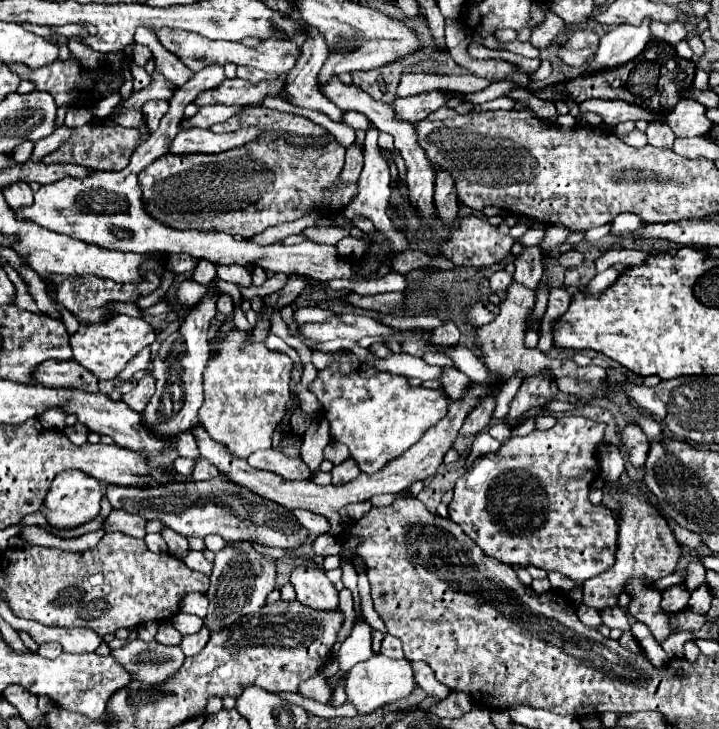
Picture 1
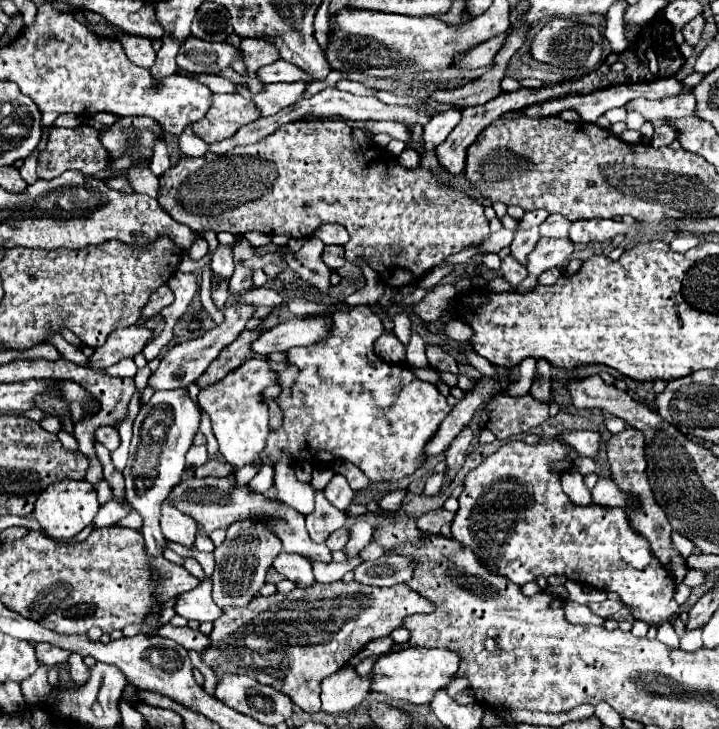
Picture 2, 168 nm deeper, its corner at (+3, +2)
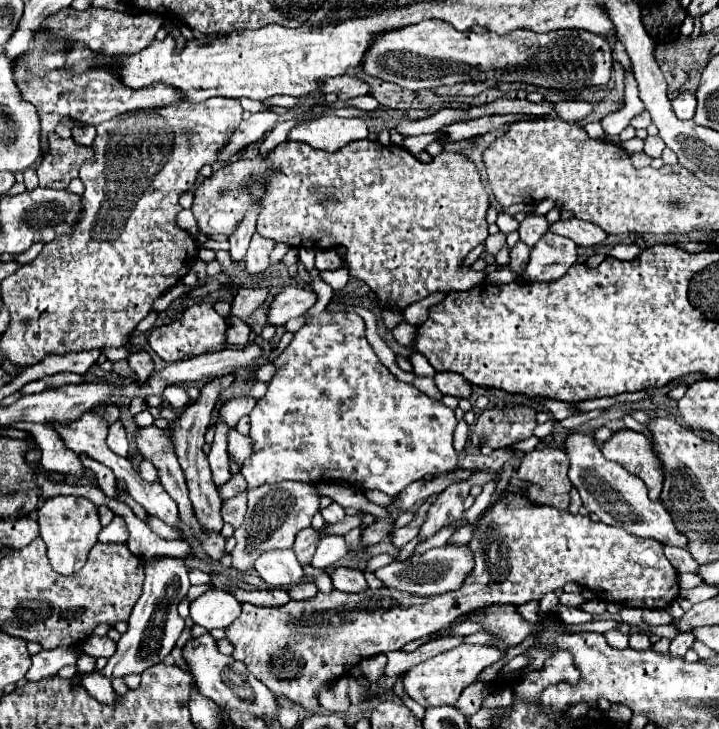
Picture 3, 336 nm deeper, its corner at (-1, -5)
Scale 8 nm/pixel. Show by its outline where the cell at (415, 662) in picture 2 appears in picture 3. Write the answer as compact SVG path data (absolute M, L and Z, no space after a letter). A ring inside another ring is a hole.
M459 645L451 651L445 651L437 657L431 657L417 667L409 669L405 675L405 691L411 699L415 699L423 707L431 705L455 705L461 691L477 679L477 675L497 663L505 657L505 651L499 651L497 647L485 647L485 645Z

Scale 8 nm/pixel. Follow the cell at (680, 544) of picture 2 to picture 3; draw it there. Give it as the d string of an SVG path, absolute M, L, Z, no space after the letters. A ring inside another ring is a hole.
M665 547L665 557L671 561L671 565L679 571L679 573L693 573L699 565L697 561L691 557L691 553L687 549L679 549L679 547Z

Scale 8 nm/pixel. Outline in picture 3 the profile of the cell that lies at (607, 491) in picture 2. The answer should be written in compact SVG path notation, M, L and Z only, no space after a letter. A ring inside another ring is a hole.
M569 433L567 439L563 441L563 447L569 457L569 473L567 473L569 481L579 491L583 507L589 513L595 513L599 517L599 521L603 521L605 525L621 527L621 529L629 531L631 535L649 537L663 545L675 545L675 547L687 549L687 545L689 545L687 537L677 531L667 509L661 503L657 503L657 501L653 503L647 497L645 483L639 477L631 475L623 465L605 459L601 449L589 435Z

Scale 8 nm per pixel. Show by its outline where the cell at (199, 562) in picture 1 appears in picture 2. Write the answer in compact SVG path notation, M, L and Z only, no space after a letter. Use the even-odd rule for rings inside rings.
M165 504L161 508L161 530L163 530L163 536L167 540L173 540L189 550L193 550L195 546L195 534L197 534L197 528L195 528L195 520L191 520L191 516L175 510L173 506Z

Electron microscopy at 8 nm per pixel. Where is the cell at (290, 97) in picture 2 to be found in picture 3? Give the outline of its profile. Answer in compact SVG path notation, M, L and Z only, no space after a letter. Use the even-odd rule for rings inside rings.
M265 111L265 113L255 113L247 119L241 121L241 125L235 129L235 133L231 135L227 147L223 147L223 151L219 151L219 161L229 161L231 157L235 157L239 151L247 149L249 145L257 143L265 133L269 133L275 127L275 113Z

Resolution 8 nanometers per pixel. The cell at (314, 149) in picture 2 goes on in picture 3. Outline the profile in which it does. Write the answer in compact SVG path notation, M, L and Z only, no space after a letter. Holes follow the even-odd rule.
M363 139L363 141L353 141L349 145L345 145L341 151L337 153L327 153L327 151L319 151L313 149L307 143L299 143L299 141L285 141L281 143L267 159L261 159L259 155L255 159L239 159L235 163L229 163L225 167L221 167L217 173L213 173L211 179L205 179L199 189L195 191L195 201L193 201L193 215L199 223L199 231L205 235L215 235L215 233L225 233L231 235L235 231L235 227L239 225L239 221L243 219L245 211L249 209L249 203L255 203L257 199L261 199L263 209L261 215L257 219L257 233L261 233L267 239L275 239L275 241L283 241L291 247L303 247L303 249L313 249L313 251L323 251L323 249L335 249L335 247L345 247L347 249L347 261L351 267L351 275L365 281L369 285L369 289L375 293L379 305L383 309L391 309L391 311L403 311L407 305L421 301L423 297L435 293L435 291L445 291L449 293L453 291L467 291L475 285L479 285L487 273L485 271L475 271L471 267L467 267L463 261L467 257L467 253L477 247L479 243L483 243L487 239L487 221L485 221L485 211L487 211L487 203L489 203L489 195L481 183L481 175L475 167L475 163L471 159L467 159L463 153L455 153L455 151L443 151L439 153L431 163L421 163L417 157L413 157L407 149L399 147L399 145L381 145L377 141L371 139Z

